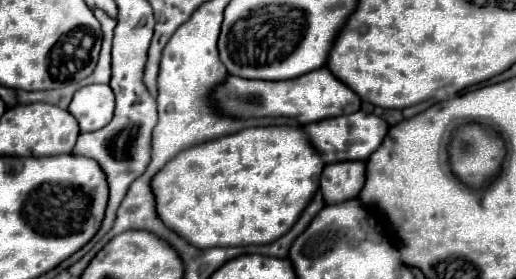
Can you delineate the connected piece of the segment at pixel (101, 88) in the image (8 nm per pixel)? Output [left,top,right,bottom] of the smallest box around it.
[69,84,115,132]

